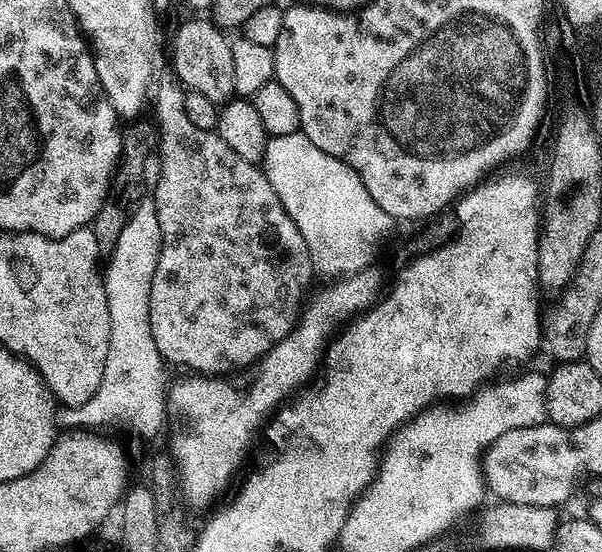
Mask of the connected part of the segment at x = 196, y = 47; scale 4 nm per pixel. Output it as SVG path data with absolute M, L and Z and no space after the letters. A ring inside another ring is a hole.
M193 17L177 27L169 55L173 58L173 71L177 75L193 75L192 90L203 93L218 105L234 98L235 81L231 66L231 39L222 28L205 17ZM205 18L205 19L201 19Z

